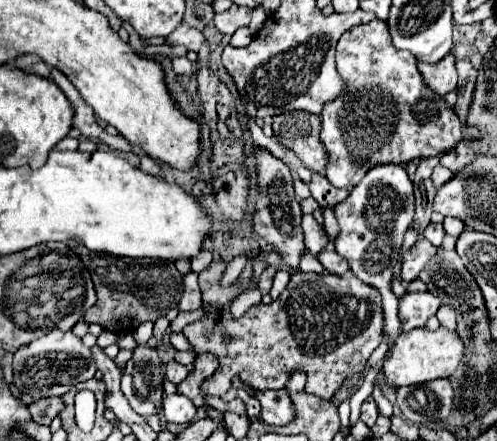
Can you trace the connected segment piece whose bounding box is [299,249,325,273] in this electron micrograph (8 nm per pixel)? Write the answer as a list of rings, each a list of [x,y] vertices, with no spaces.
[[[305,249],[303,251],[303,257],[301,257],[301,263],[299,263],[299,269],[301,271],[315,271],[315,273],[325,273],[325,269],[321,267],[321,263]]]

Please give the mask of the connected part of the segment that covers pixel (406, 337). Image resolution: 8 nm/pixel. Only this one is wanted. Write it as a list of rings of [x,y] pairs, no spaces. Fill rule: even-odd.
[[[425,327],[411,329],[407,333],[401,333],[395,339],[393,347],[389,349],[389,355],[385,357],[381,369],[383,383],[393,389],[399,389],[403,385],[419,385],[425,381],[451,377],[461,361],[461,355],[463,355],[463,341],[459,339],[457,333],[449,333],[443,327],[439,327],[437,331],[429,331]]]

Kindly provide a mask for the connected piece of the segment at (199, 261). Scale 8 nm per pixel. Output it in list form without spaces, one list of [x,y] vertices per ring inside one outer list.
[[[201,245],[199,253],[191,259],[191,269],[193,269],[195,273],[199,273],[199,271],[203,271],[209,263],[211,263],[211,251],[209,251],[205,245]]]

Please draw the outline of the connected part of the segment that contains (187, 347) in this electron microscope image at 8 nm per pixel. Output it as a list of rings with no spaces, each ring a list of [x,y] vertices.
[[[171,333],[171,345],[173,345],[177,351],[193,353],[193,345],[187,341],[187,337],[185,337],[183,333]]]

